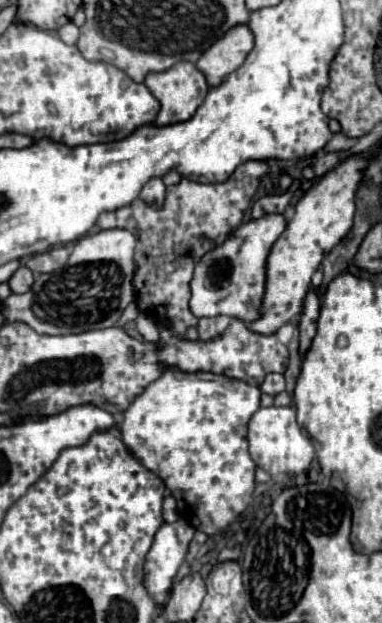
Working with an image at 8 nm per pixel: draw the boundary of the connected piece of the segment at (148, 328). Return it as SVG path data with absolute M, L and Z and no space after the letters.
M143 313L135 319L135 323L137 323L137 329L139 329L139 333L143 335L143 339L159 339L159 331L157 331L157 325L155 325L155 321L153 319L149 319L149 317L145 317Z

